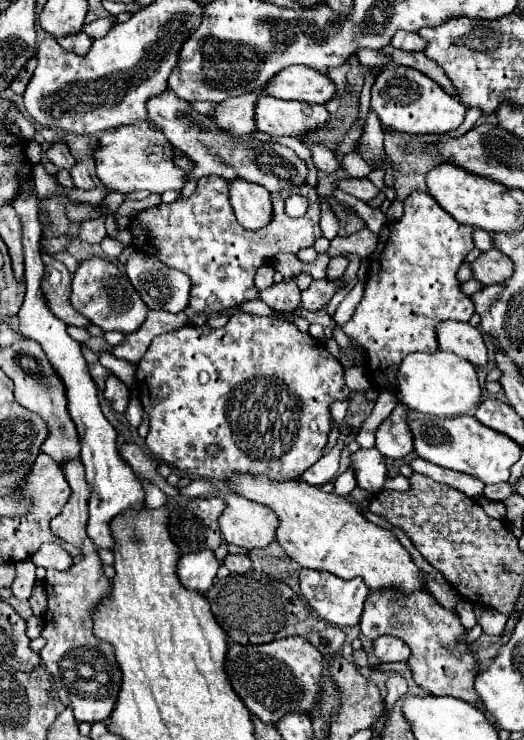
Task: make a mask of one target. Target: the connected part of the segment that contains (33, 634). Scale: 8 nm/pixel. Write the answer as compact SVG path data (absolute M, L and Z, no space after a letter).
M29 617L27 619L27 637L29 639L37 639L41 629L43 629L43 619L41 617Z

